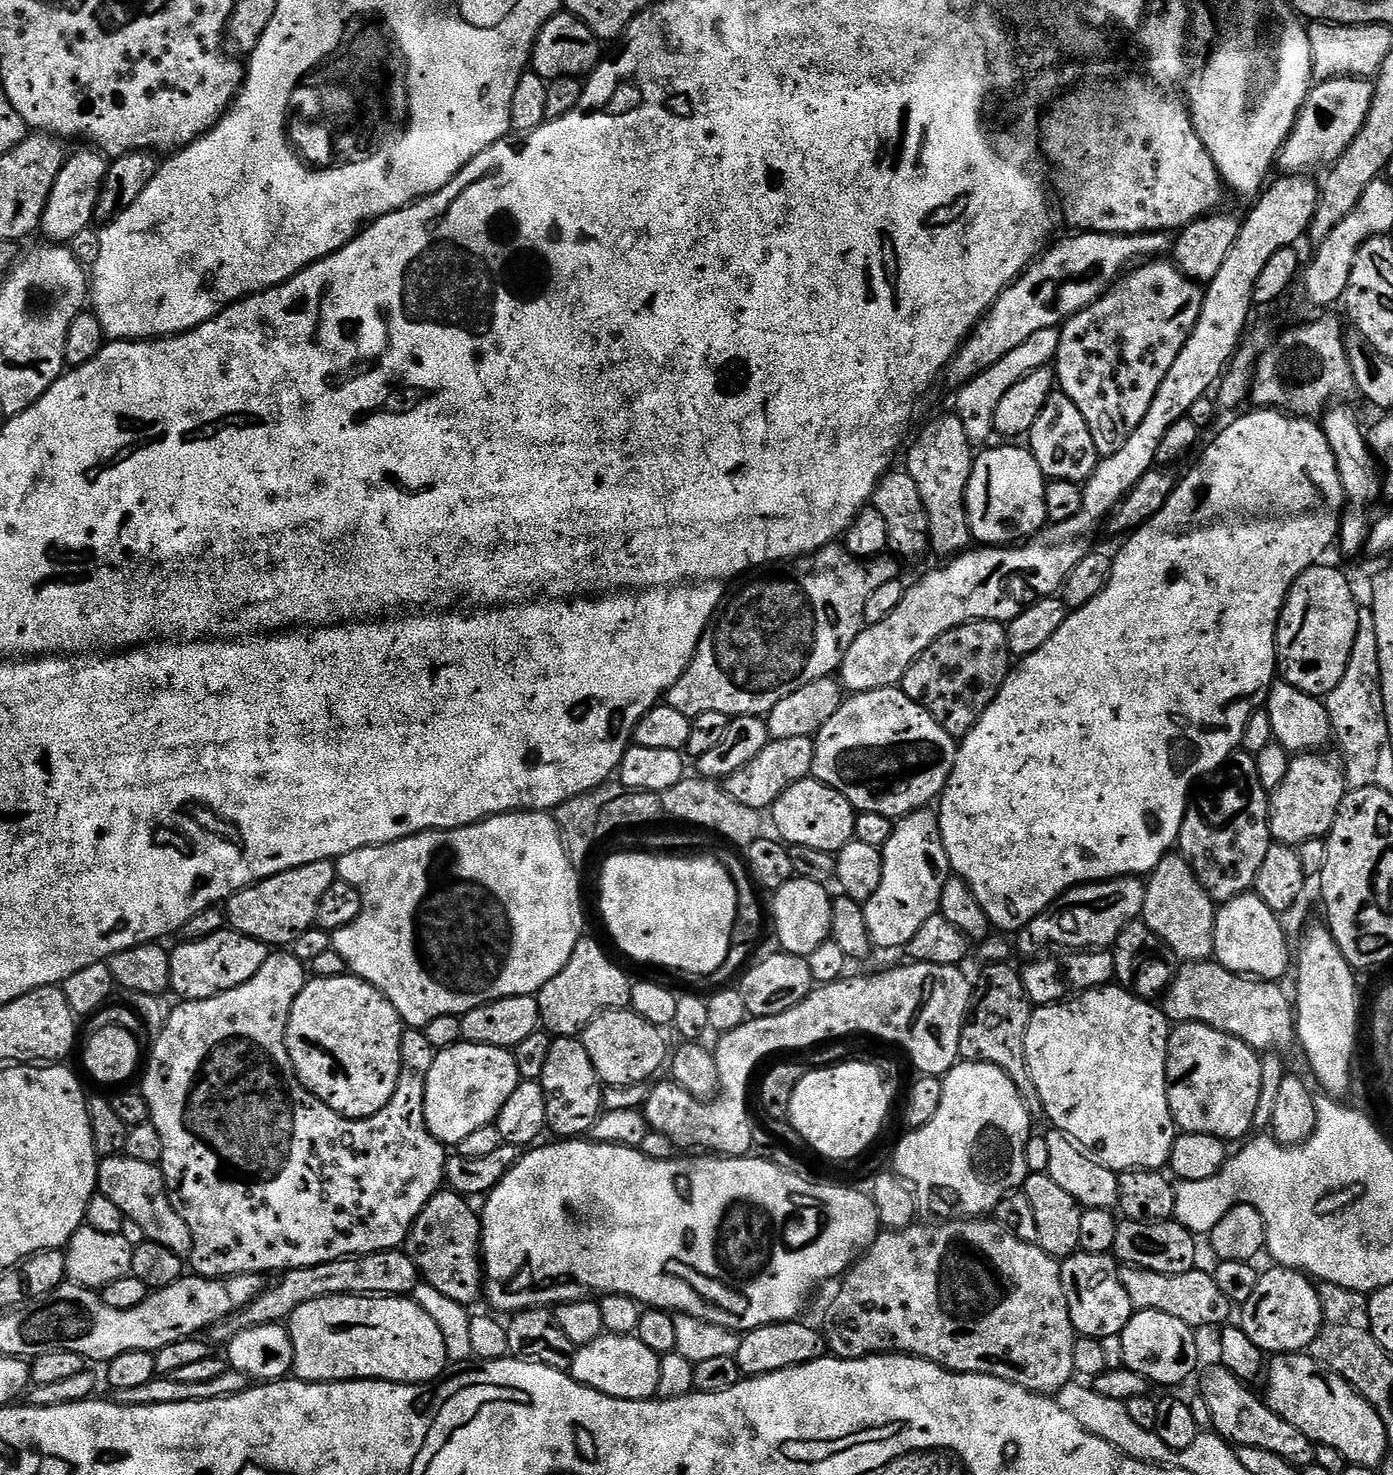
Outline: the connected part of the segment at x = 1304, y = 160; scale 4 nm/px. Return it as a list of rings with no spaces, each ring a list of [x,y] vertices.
[[[1335,79],[1317,83],[1308,91],[1302,108],[1292,128],[1280,148],[1279,171],[1284,174],[1312,174],[1315,168],[1327,169],[1354,142],[1358,130],[1370,114],[1370,102],[1374,84],[1371,79]]]

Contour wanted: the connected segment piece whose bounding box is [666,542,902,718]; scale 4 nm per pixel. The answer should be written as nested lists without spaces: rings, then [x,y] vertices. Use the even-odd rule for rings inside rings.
[[[833,542],[827,544],[825,548],[819,548],[811,556],[805,556],[795,561],[795,563],[784,562],[779,566],[768,566],[763,570],[757,571],[753,575],[756,576],[753,580],[745,579],[739,585],[739,587],[741,586],[740,589],[737,587],[735,590],[729,591],[728,595],[724,598],[723,604],[716,609],[715,616],[706,626],[706,630],[698,642],[698,650],[694,654],[694,658],[688,663],[688,669],[684,671],[682,678],[678,678],[678,682],[674,682],[672,689],[668,691],[666,703],[674,706],[674,710],[679,710],[681,714],[686,714],[690,717],[697,716],[698,714],[710,714],[710,710],[716,711],[717,714],[726,714],[730,717],[767,717],[768,712],[774,710],[774,706],[778,706],[778,702],[782,702],[782,698],[790,698],[790,694],[794,694],[794,690],[802,690],[802,686],[810,686],[810,682],[839,673],[840,663],[844,660],[846,650],[850,650],[854,638],[858,638],[860,629],[865,627],[866,602],[870,602],[871,596],[874,595],[874,590],[878,590],[881,586],[886,586],[886,582],[894,582],[901,579],[902,573],[900,573],[899,563],[901,564],[899,559],[893,558],[888,554],[871,558],[857,558],[851,556],[847,548]]]

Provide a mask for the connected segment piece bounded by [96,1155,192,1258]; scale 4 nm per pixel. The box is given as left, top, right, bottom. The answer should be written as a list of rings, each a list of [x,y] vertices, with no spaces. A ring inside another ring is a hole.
[[[126,1155],[105,1156],[98,1163],[96,1186],[99,1195],[110,1198],[110,1202],[115,1202],[118,1210],[122,1210],[125,1220],[138,1222],[138,1226],[142,1226],[145,1240],[158,1242],[158,1246],[166,1246],[166,1250],[174,1250],[174,1254],[179,1256],[191,1257],[190,1226],[186,1226],[186,1222],[182,1222],[182,1218],[174,1210],[164,1181],[164,1173],[157,1165],[137,1162]]]

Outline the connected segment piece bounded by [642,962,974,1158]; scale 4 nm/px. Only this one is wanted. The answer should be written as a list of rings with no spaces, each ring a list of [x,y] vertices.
[[[904,962],[901,968],[892,968],[889,972],[876,972],[868,977],[849,975],[843,980],[821,984],[813,987],[810,995],[802,998],[798,1006],[790,1006],[790,1010],[782,1010],[782,1014],[749,1018],[742,1026],[723,1033],[717,1039],[720,1041],[714,1047],[714,1055],[720,1091],[710,1100],[699,1100],[694,1098],[694,1094],[686,1094],[686,1090],[682,1090],[675,1082],[653,1087],[642,1109],[642,1115],[648,1119],[647,1127],[658,1134],[666,1134],[666,1138],[670,1138],[670,1142],[674,1142],[680,1150],[693,1148],[693,1153],[721,1158],[747,1157],[757,1143],[756,1132],[752,1129],[752,1116],[748,1113],[748,1083],[752,1080],[752,1071],[775,1052],[800,1052],[803,1048],[812,1048],[815,1044],[824,1044],[839,1036],[852,1036],[855,1032],[861,1032],[864,1036],[877,1036],[888,1044],[897,1044],[912,1059],[917,1073],[943,1078],[960,1060],[962,1026],[972,1001],[974,984],[971,979],[964,977],[964,970],[960,966]]]

